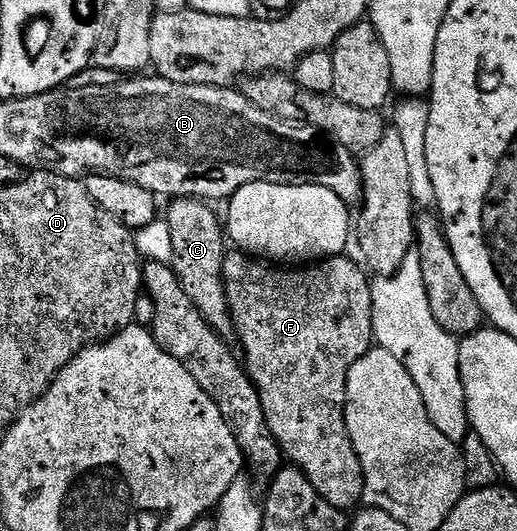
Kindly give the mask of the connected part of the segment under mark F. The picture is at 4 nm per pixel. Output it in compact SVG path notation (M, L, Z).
M232 252L224 259L224 287L230 304L232 319L236 325L236 338L240 342L239 349L242 351L243 361L246 363L248 375L256 386L258 396L262 400L262 412L268 421L270 432L276 438L281 448L283 457L288 458L295 469L300 470L310 480L310 484L331 506L337 506L341 512L348 512L363 499L364 496L364 473L362 464L354 452L354 444L346 432L346 420L344 419L344 405L346 404L346 380L350 368L366 356L366 352L373 349L374 335L372 333L372 282L366 273L365 267L359 261L351 262L348 256L337 256L321 261L319 264L308 264L305 270L300 268L277 268L267 261L252 257L251 254L243 252Z

